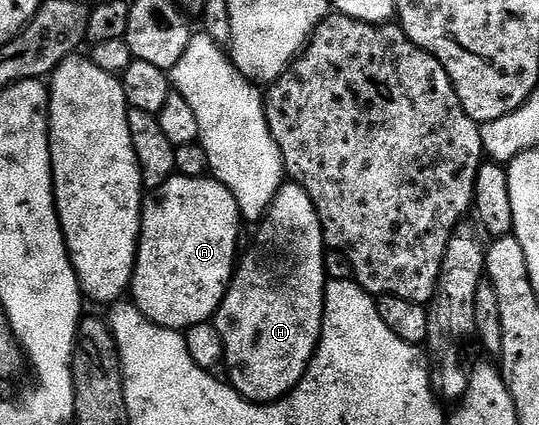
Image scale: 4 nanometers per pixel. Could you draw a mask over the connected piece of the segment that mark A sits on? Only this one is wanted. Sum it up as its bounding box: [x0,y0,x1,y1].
[132,176,243,332]

